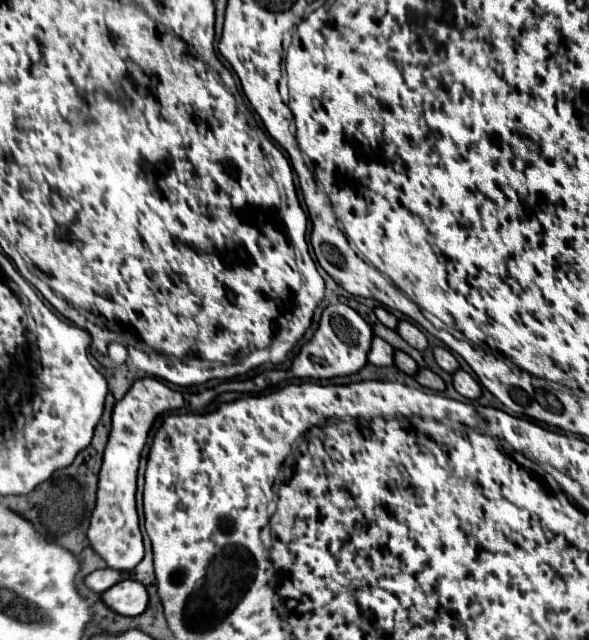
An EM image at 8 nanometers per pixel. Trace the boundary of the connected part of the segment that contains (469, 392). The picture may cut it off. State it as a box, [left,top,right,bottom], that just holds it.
[453,370,481,400]

